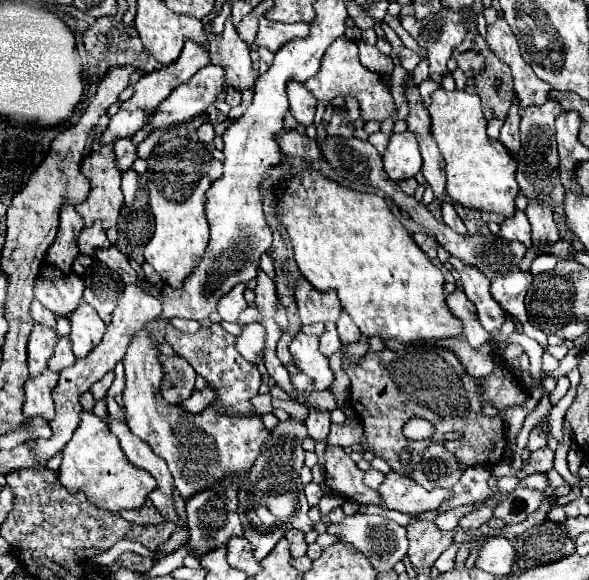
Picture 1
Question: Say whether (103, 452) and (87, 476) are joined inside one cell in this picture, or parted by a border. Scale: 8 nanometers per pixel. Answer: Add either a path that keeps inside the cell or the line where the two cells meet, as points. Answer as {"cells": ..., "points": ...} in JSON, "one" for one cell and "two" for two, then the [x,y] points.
{"cells":"one","points":[[97,464]]}

